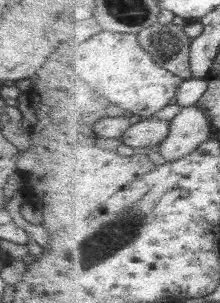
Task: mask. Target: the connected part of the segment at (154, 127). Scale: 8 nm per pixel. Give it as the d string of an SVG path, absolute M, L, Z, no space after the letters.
M155 117L153 119L144 118L128 128L117 142L122 142L133 149L160 146L168 136L170 127L170 120L160 120Z

